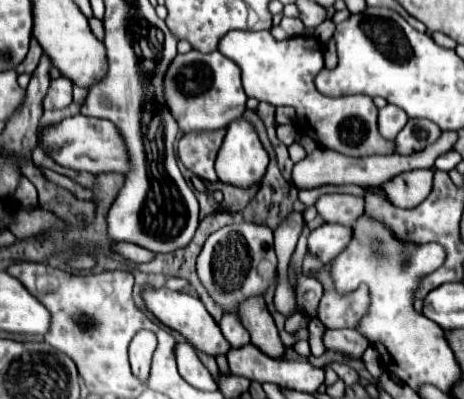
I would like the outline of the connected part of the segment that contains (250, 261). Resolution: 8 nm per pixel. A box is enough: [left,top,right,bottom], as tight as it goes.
[198,221,276,347]

